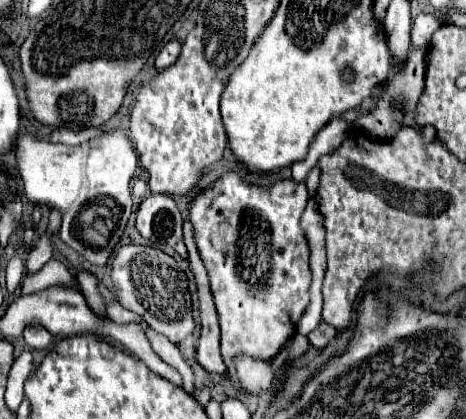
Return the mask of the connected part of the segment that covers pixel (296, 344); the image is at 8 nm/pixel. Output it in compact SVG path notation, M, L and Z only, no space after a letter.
M296 334L293 342L293 346L291 346L291 352L289 352L289 360L293 360L293 358L297 358L297 356L301 356L303 352L309 347L309 341L307 336L303 336L301 334Z

